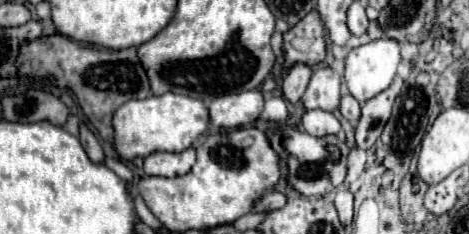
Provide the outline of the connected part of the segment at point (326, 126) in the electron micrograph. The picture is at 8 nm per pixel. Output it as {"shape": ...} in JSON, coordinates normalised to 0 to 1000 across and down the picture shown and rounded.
{"shape":[[[655,470],[642,504],[642,530],[655,573],[676,581],[676,590],[697,581],[697,573],[719,573],[727,547],[723,513],[706,479],[693,479],[693,470]]]}

